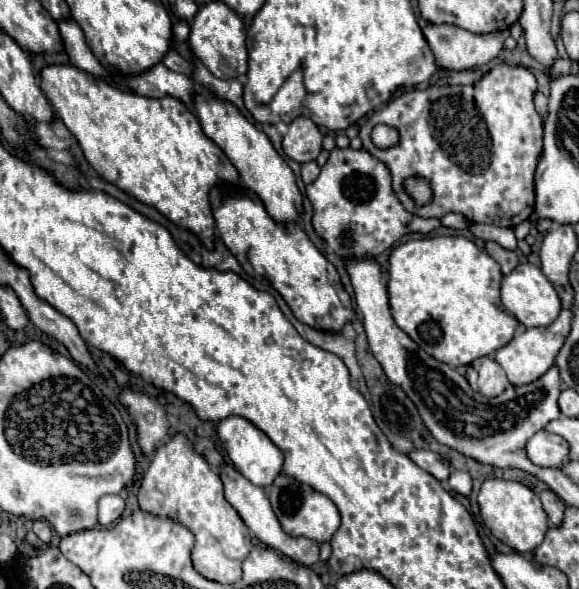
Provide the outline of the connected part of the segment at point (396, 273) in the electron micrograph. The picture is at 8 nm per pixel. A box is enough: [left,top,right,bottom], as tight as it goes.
[389,236,517,366]

